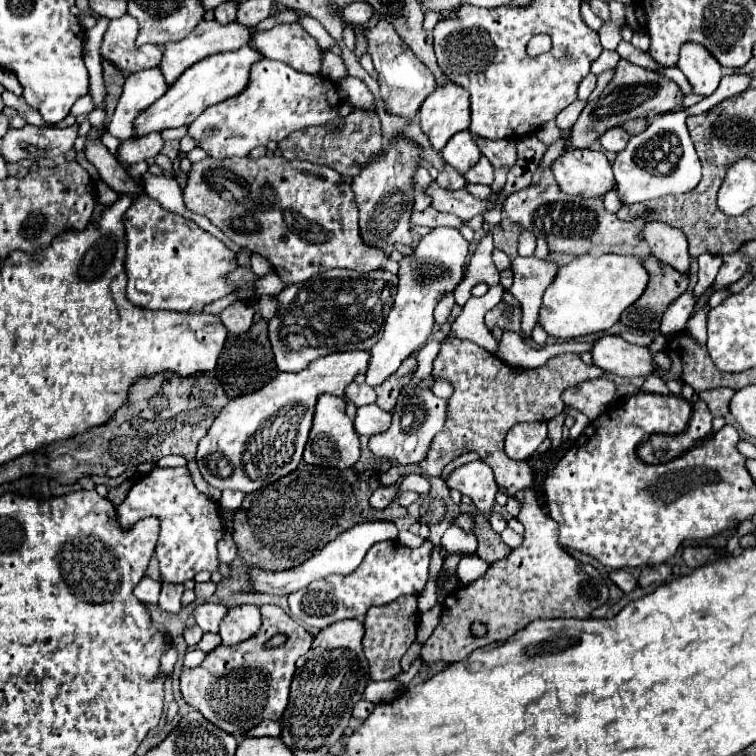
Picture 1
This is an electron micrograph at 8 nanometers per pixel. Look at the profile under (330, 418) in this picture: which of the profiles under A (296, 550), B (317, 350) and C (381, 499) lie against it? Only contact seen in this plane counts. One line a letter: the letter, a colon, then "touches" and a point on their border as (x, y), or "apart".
A: touches (326, 466)
B: apart
C: apart

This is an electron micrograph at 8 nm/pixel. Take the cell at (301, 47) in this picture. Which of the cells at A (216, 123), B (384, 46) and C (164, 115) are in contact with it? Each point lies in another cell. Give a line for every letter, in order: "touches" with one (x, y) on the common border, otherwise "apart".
A: touches (291, 66)
B: apart
C: touches (256, 50)

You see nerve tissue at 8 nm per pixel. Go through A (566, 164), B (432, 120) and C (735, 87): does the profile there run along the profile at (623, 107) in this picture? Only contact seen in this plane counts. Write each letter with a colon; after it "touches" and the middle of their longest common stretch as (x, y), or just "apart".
A: touches (578, 147)
B: apart
C: touches (668, 111)

